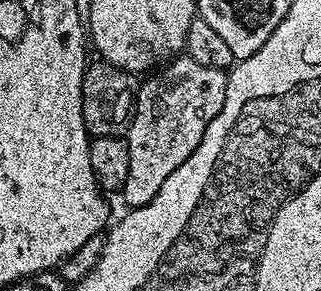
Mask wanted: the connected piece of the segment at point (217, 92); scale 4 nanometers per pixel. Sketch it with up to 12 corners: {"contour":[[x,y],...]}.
{"contour":[[174,57],[136,87],[129,208],[199,148],[226,71]]}

